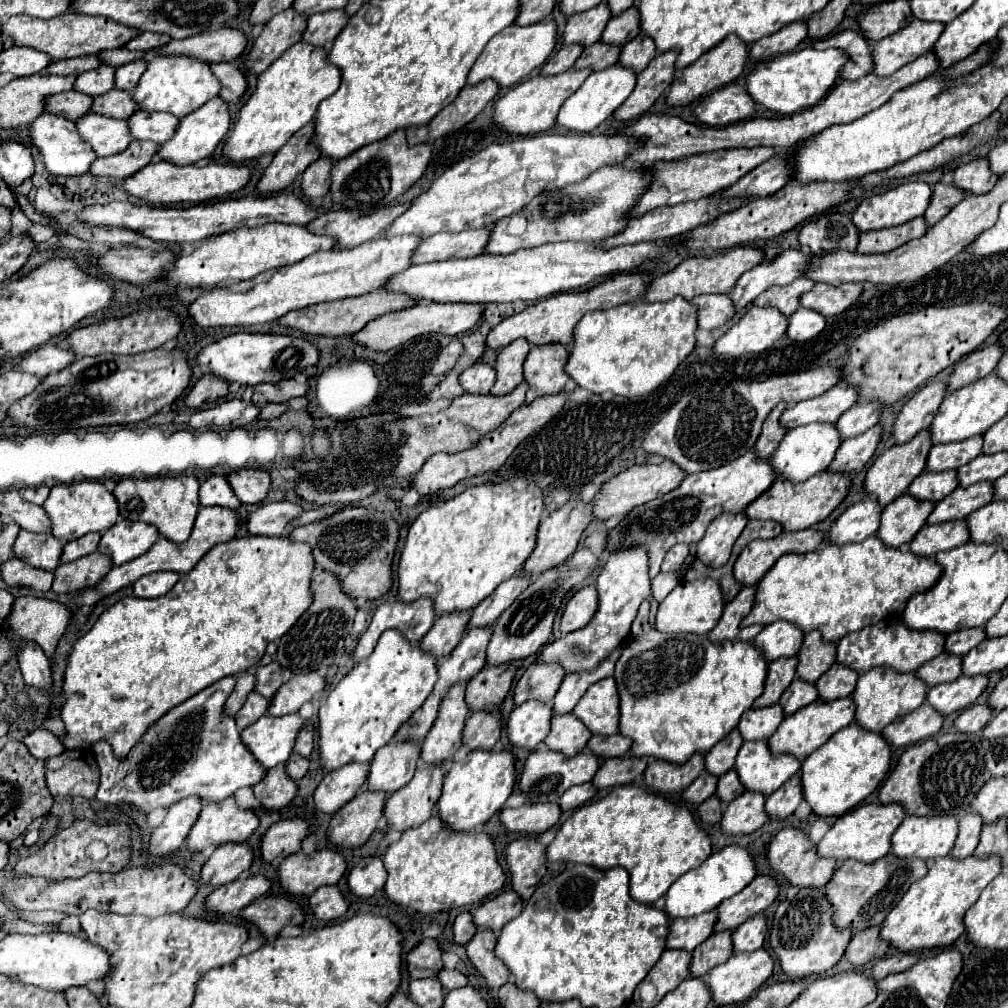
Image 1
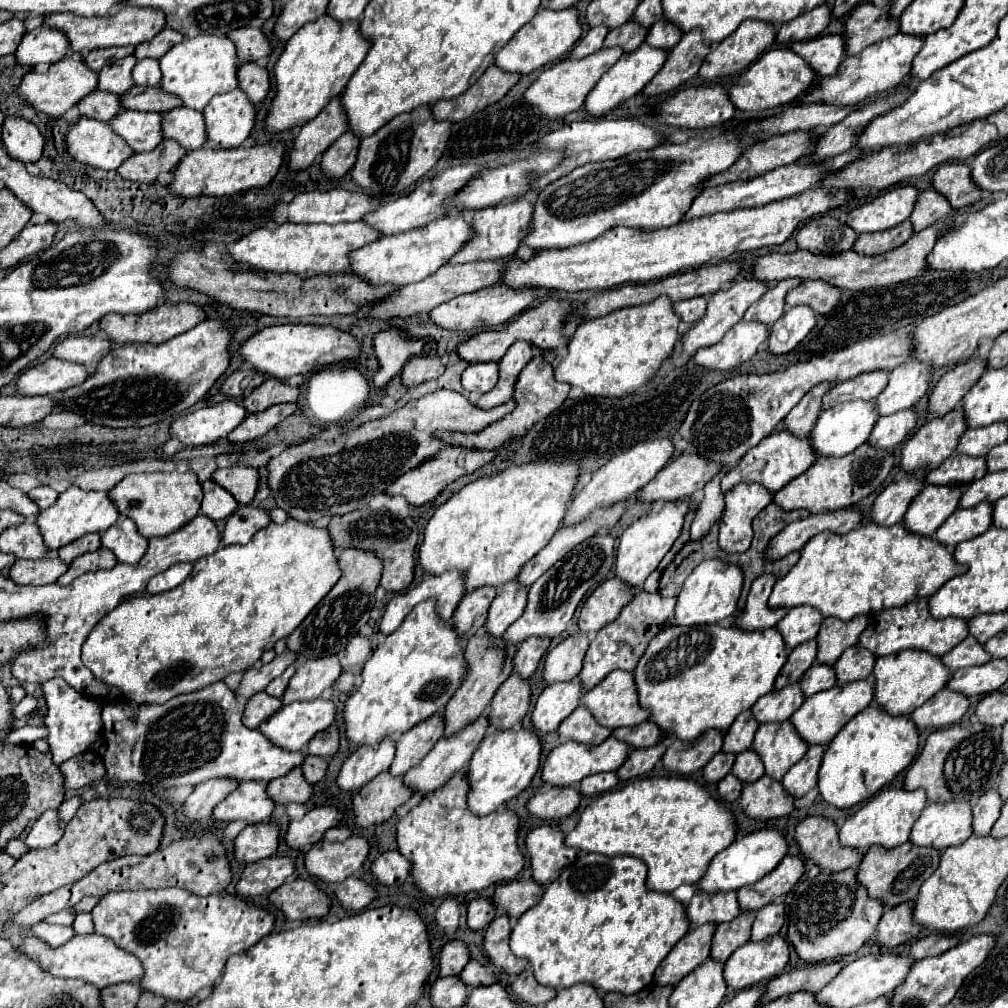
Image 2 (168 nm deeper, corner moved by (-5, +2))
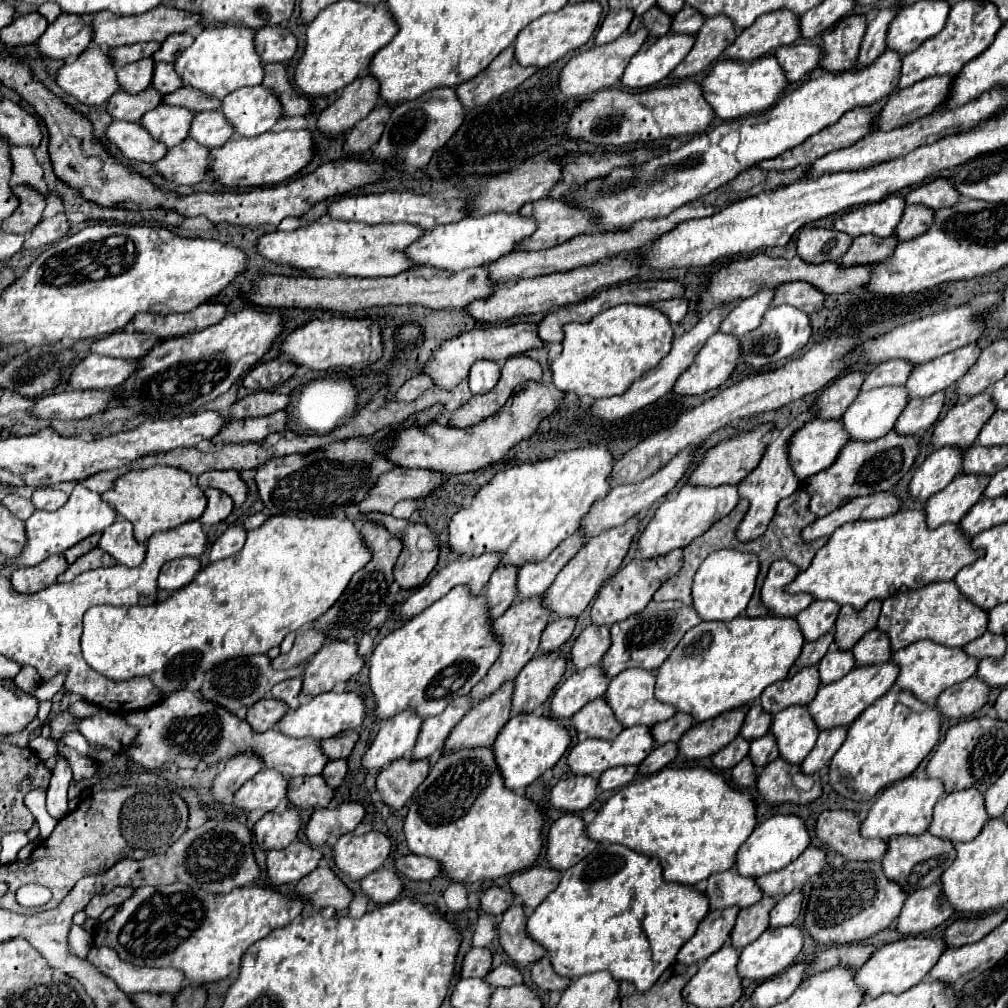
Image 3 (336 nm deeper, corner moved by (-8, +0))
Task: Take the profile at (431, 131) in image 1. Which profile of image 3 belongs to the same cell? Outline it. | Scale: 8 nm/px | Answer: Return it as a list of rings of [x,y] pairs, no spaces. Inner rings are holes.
[[[512,45],[508,47],[508,51],[504,51],[504,55],[500,55],[500,59],[496,59],[496,63],[492,63],[492,67],[488,67],[488,71],[484,71],[484,75],[476,75],[472,83],[464,83],[464,87],[458,87],[456,93],[460,103],[470,109],[476,105],[484,105],[494,97],[500,97],[502,93],[518,87],[534,71],[536,67],[522,67],[514,59]]]

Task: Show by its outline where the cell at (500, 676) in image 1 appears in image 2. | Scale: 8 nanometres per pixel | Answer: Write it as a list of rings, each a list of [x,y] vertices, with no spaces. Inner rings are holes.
[[[529,637],[525,643],[521,643],[513,657],[513,673],[521,675],[521,679],[529,679],[531,673],[537,669],[543,653],[549,649],[549,645],[551,639],[539,639],[539,637]]]

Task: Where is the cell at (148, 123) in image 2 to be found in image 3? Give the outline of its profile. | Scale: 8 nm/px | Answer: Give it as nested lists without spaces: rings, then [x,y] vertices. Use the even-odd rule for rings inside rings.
[[[162,103],[160,107],[148,111],[140,123],[154,139],[162,141],[166,147],[176,147],[188,137],[192,119],[194,111]]]

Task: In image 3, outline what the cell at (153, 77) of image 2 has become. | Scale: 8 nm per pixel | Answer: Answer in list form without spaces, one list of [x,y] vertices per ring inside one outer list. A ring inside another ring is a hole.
[[[156,63],[152,87],[156,87],[162,95],[170,95],[172,91],[184,87],[184,81],[174,69],[174,63]]]

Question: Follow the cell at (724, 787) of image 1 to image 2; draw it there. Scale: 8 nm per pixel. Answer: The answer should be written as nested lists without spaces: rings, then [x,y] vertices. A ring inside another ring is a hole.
[[[747,749],[747,751],[743,751],[743,753],[737,755],[731,773],[733,773],[741,783],[753,783],[753,781],[757,781],[759,777],[765,775],[763,763],[761,763],[761,759],[757,757],[757,753],[755,753],[753,749]]]

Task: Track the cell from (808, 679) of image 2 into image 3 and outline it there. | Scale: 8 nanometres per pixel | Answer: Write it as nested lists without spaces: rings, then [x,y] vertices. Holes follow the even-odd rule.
[[[832,647],[832,649],[822,657],[822,661],[820,661],[820,665],[818,665],[820,679],[822,679],[824,685],[826,685],[826,683],[832,683],[832,681],[844,677],[846,673],[850,673],[854,665],[856,665],[856,663],[854,663],[852,651],[840,651],[840,649]]]

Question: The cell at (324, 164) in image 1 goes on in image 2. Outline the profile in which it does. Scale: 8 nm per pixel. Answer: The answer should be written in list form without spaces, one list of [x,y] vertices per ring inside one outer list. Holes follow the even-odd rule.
[[[353,133],[341,135],[325,153],[321,159],[321,173],[329,179],[343,177],[355,163],[359,149],[359,139],[353,137]]]

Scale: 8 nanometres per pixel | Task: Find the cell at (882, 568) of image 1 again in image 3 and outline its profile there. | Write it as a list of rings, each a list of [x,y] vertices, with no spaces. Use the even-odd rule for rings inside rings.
[[[906,509],[898,511],[884,519],[864,519],[864,521],[852,521],[848,525],[842,525],[830,535],[828,545],[824,545],[816,557],[812,559],[810,567],[802,571],[788,587],[788,593],[810,593],[814,599],[832,599],[838,605],[852,605],[856,611],[860,611],[870,599],[886,599],[896,595],[902,587],[906,589],[918,589],[932,581],[950,581],[956,577],[956,573],[972,565],[976,559],[980,559],[984,551],[976,551],[970,547],[970,539],[962,533],[960,523],[948,523],[940,525],[938,529],[928,529],[926,515],[922,509]]]

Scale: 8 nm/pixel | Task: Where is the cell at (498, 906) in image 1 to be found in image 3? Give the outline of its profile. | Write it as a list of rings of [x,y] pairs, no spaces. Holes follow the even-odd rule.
[[[536,865],[516,873],[510,881],[510,889],[518,897],[518,901],[522,901],[522,905],[528,911],[532,911],[550,895],[552,889],[558,887],[560,879],[562,879],[560,871]]]

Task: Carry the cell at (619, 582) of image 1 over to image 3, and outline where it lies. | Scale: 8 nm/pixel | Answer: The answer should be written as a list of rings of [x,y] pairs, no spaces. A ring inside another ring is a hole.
[[[684,485],[678,491],[678,495],[666,499],[658,507],[656,515],[652,517],[652,521],[648,523],[648,527],[640,535],[638,557],[640,559],[652,559],[652,557],[660,557],[660,555],[670,553],[676,547],[686,547],[692,539],[706,533],[718,519],[728,515],[736,507],[738,501],[740,501],[740,495],[738,495],[736,485],[718,485],[718,487]]]

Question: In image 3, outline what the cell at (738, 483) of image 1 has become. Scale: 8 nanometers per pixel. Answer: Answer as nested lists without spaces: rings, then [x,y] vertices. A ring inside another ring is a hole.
[[[814,419],[806,423],[790,441],[790,463],[800,481],[828,469],[840,449],[848,443],[848,433],[840,419]]]

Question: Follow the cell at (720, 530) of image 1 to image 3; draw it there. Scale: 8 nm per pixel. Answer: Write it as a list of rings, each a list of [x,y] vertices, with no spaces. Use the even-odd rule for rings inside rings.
[[[804,411],[804,413],[800,413],[786,429],[782,429],[782,431],[780,431],[780,437],[768,445],[768,449],[766,449],[766,453],[764,453],[760,465],[756,467],[756,471],[752,471],[752,473],[746,477],[746,481],[742,481],[742,483],[738,485],[738,487],[740,487],[740,495],[750,501],[750,509],[748,509],[746,517],[742,519],[738,531],[736,531],[736,537],[738,537],[740,541],[752,541],[752,539],[760,537],[760,535],[766,531],[768,523],[772,521],[772,517],[774,517],[774,513],[776,513],[778,501],[784,499],[784,497],[788,497],[788,495],[792,495],[792,493],[800,487],[800,479],[796,479],[796,475],[794,475],[794,471],[792,471],[792,467],[790,467],[790,463],[788,463],[788,443],[790,443],[790,439],[792,439],[792,435],[794,435],[800,427],[804,427],[808,421],[812,421],[812,415],[808,415],[808,411]]]

